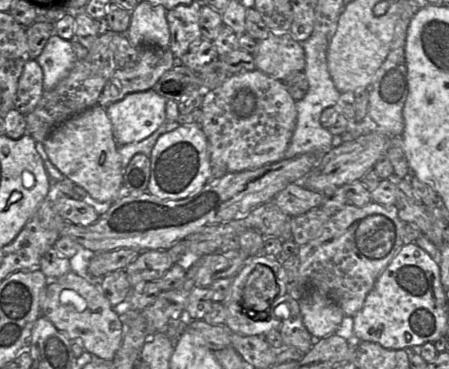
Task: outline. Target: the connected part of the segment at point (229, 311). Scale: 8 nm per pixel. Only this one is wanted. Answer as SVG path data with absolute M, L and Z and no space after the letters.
M259 254L247 258L246 262L238 273L232 278L230 290L223 302L226 310L225 325L234 333L243 336L260 336L264 337L270 330L280 330L282 321L279 318L270 318L267 321L254 321L247 313L249 310L243 305L243 289L249 274L259 265L268 266L275 275L278 293L271 306L265 310L271 311L277 305L277 300L287 293L289 283L286 271L277 258L271 258L265 254Z

